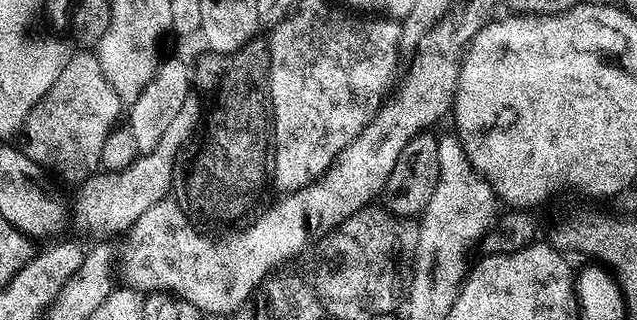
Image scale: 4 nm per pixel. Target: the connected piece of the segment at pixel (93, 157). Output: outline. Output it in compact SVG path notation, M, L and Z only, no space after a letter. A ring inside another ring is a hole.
M89 50L75 54L66 59L52 89L26 116L24 150L32 162L47 172L55 171L60 178L81 185L99 170L104 141L115 130L118 114L124 111L124 101L104 77L97 54Z

